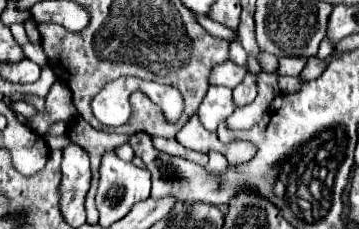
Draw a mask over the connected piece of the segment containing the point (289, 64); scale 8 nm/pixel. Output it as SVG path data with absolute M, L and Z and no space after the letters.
M280 59L278 63L278 75L300 75L300 71L304 69L306 59Z

